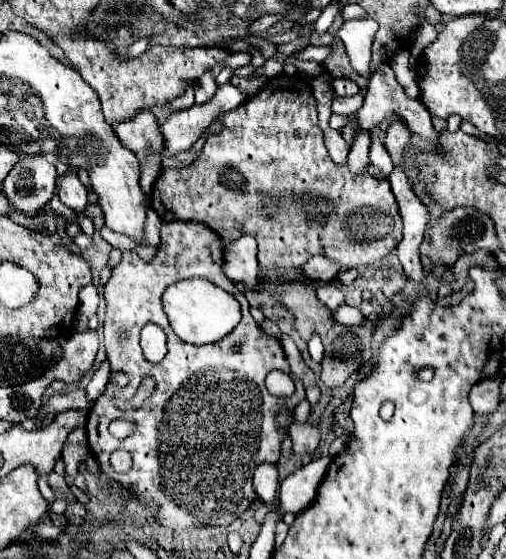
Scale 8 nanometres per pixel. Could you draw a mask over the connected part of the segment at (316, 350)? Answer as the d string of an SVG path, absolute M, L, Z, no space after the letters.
M313 335L309 341L309 354L315 363L321 363L325 355L324 346L319 335Z

